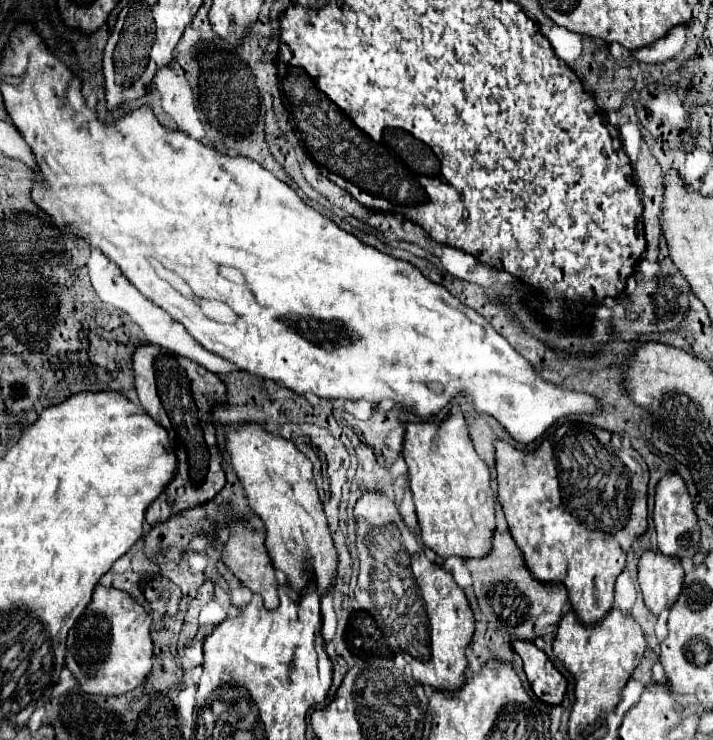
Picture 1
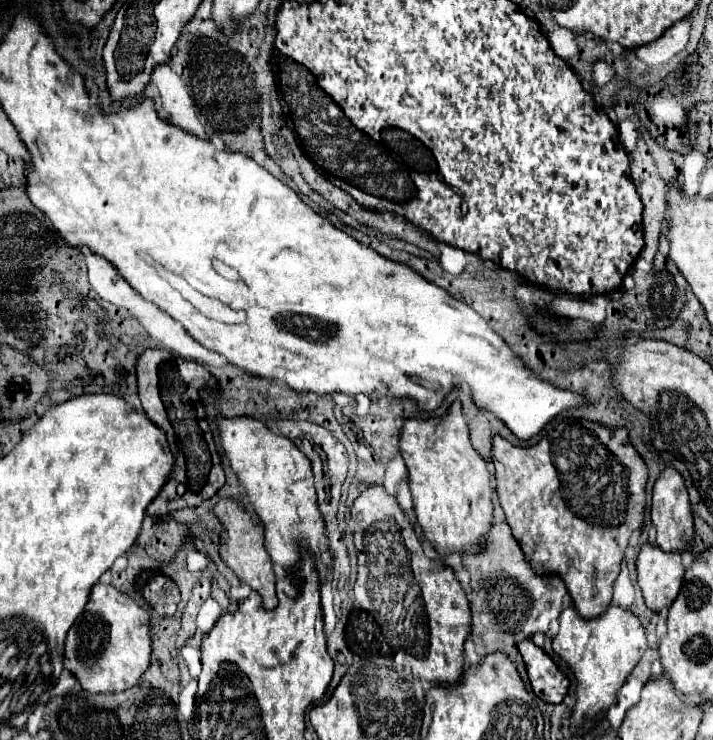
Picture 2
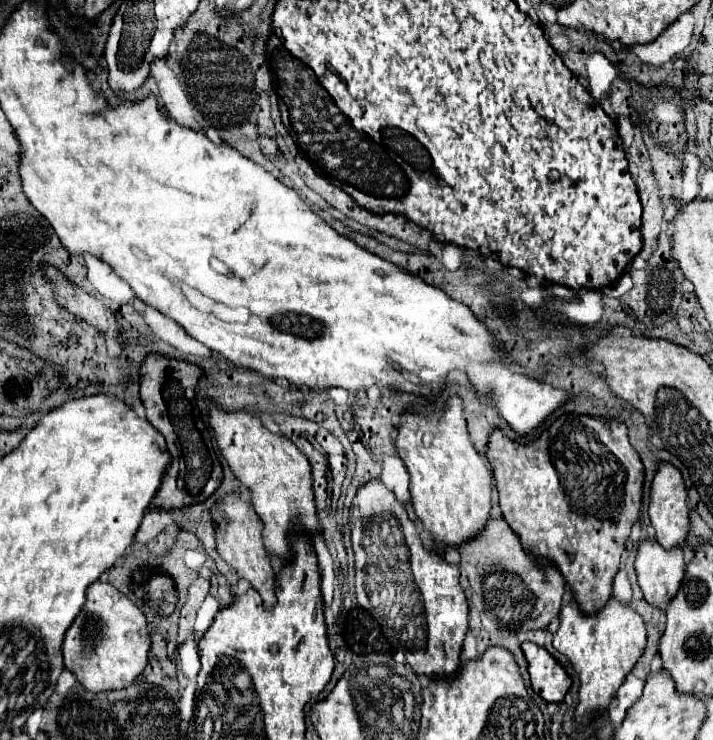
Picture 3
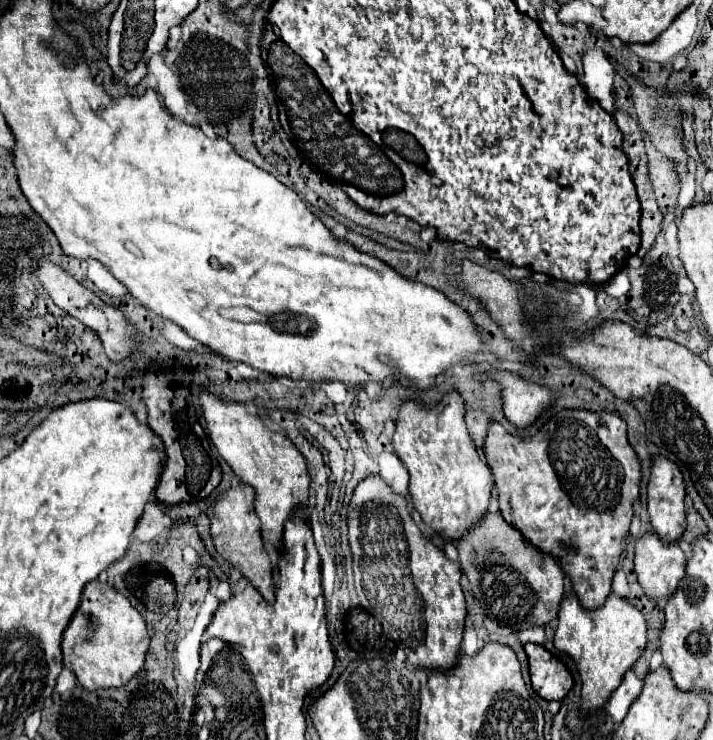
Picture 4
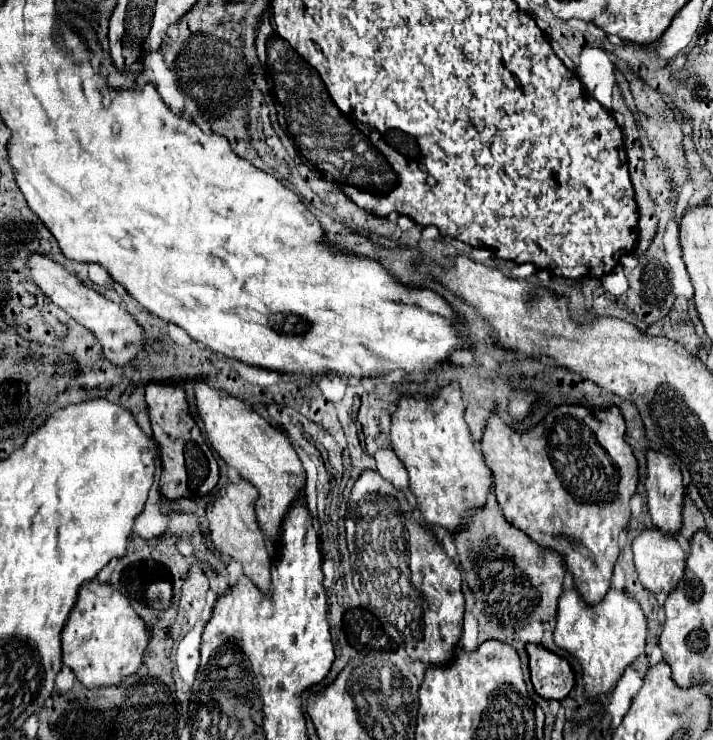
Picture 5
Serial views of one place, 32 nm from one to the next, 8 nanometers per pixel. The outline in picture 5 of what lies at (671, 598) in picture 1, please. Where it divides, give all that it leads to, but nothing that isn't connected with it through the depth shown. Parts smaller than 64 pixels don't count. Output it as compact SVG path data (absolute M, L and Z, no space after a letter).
M648 528L640 536L634 538L632 550L634 550L634 564L636 564L638 580L648 592L670 594L676 588L676 584L682 580L684 568L686 568L686 554L678 546L676 538L670 538L656 528Z

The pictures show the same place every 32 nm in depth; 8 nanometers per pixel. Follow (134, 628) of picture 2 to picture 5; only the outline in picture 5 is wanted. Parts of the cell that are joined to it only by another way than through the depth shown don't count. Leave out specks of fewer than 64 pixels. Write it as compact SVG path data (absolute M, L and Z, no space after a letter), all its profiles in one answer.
M90 580L80 588L76 608L64 626L62 660L86 688L118 686L142 666L148 640L146 624L130 606L128 598L110 584Z

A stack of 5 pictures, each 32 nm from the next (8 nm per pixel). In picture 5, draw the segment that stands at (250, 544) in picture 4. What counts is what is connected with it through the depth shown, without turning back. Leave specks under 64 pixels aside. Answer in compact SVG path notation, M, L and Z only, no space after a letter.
M238 480L236 484L228 484L220 492L216 502L208 504L206 516L208 516L208 522L210 522L210 540L216 546L216 550L220 554L232 558L234 562L242 564L244 574L254 582L254 586L258 586L264 594L268 594L270 592L272 560L270 560L270 554L266 550L264 534L260 532L258 518L256 518L256 512L254 512L256 496L258 496L256 488L246 484L246 480Z

